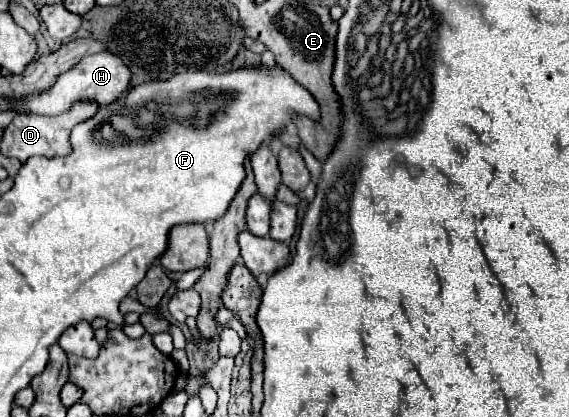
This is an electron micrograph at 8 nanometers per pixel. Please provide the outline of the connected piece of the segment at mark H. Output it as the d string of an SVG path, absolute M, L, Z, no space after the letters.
M99 52L93 56L83 58L77 66L73 66L67 74L61 74L55 82L53 88L41 92L41 94L33 94L31 98L19 102L17 110L19 112L33 112L33 114L61 114L65 112L75 100L97 100L101 106L115 102L117 98L121 98L129 88L131 88L131 70L127 70L127 66L123 64L123 60L111 52Z

